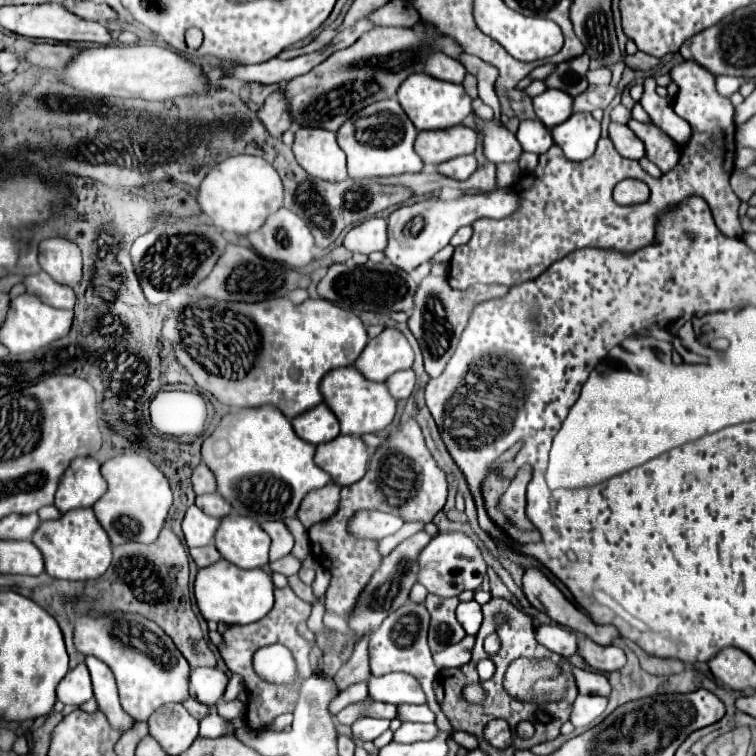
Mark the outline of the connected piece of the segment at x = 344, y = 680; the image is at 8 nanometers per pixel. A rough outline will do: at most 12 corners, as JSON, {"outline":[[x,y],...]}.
{"outline":[[368,637],[334,675],[338,691],[370,677]]}

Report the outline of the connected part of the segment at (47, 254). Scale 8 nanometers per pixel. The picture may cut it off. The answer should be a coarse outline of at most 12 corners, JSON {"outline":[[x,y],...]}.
{"outline":[[68,239],[38,245],[40,267],[64,285],[82,279],[82,255]]}

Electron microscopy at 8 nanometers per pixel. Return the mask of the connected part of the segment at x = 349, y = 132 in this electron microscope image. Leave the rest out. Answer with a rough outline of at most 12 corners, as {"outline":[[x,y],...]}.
{"outline":[[394,99],[338,129],[348,175],[422,171],[416,127]]}

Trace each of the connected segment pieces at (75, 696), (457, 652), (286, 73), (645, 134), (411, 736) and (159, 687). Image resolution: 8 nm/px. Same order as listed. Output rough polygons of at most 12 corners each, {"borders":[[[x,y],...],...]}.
{"borders":[[[76,665],[56,687],[58,701],[76,707],[92,699],[90,673]],[[474,637],[434,655],[438,669],[462,667],[470,661]],[[332,43],[290,61],[278,57],[238,65],[230,77],[258,83],[288,83],[332,55]],[[630,119],[646,157],[662,171],[676,165],[680,147],[654,123]],[[402,723],[396,743],[416,743],[436,737],[434,723]],[[140,615],[76,621],[74,643],[112,669],[120,703],[146,721],[188,699],[188,661],[170,669],[120,637]]]}

